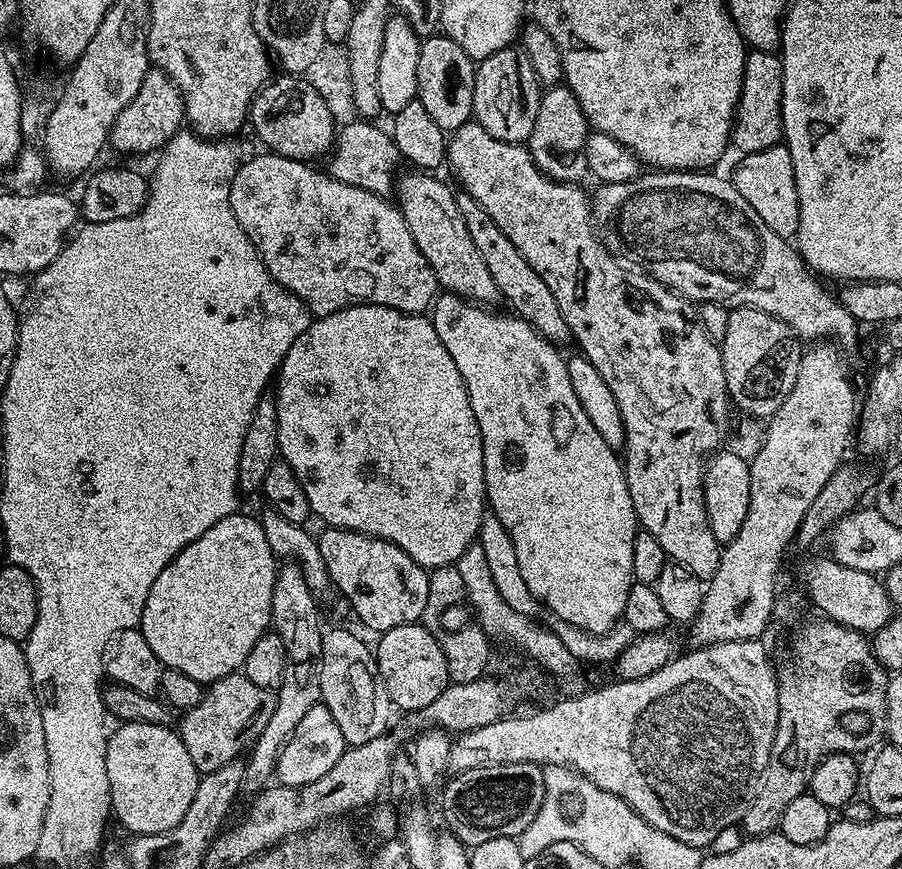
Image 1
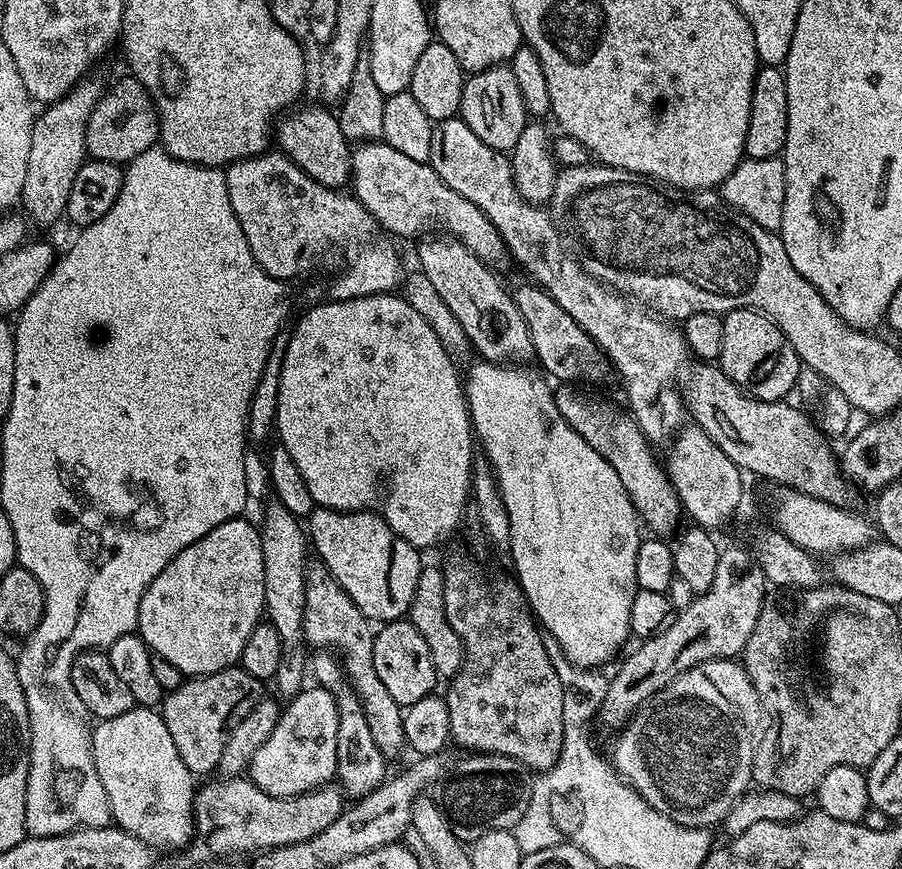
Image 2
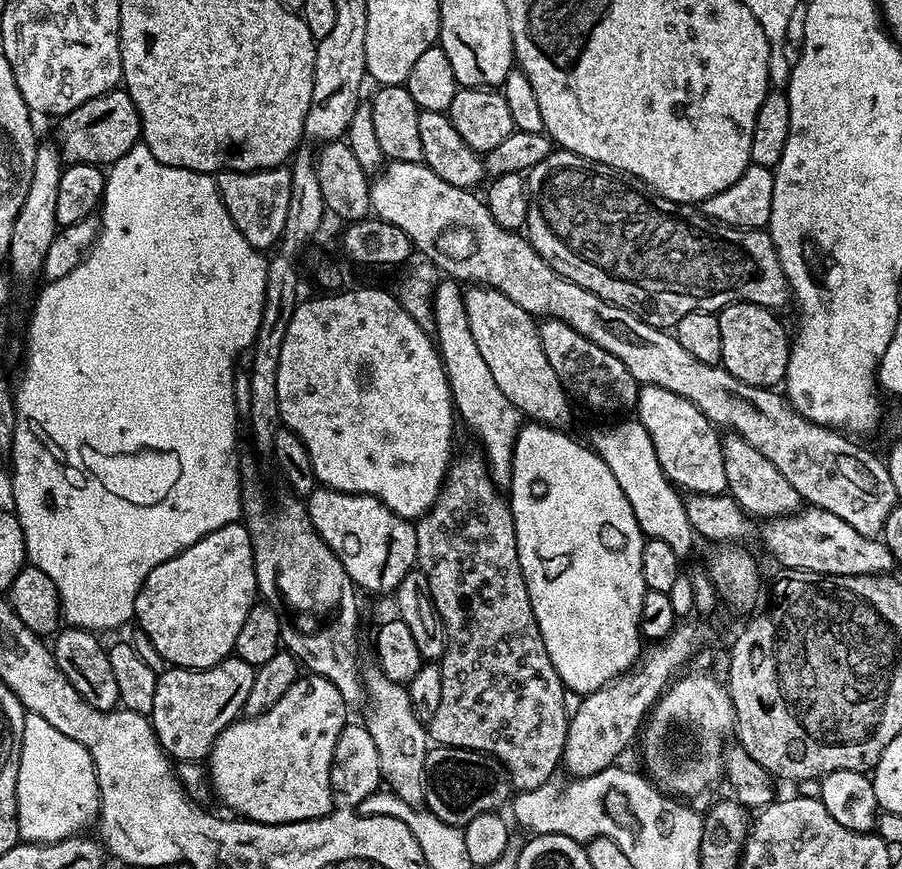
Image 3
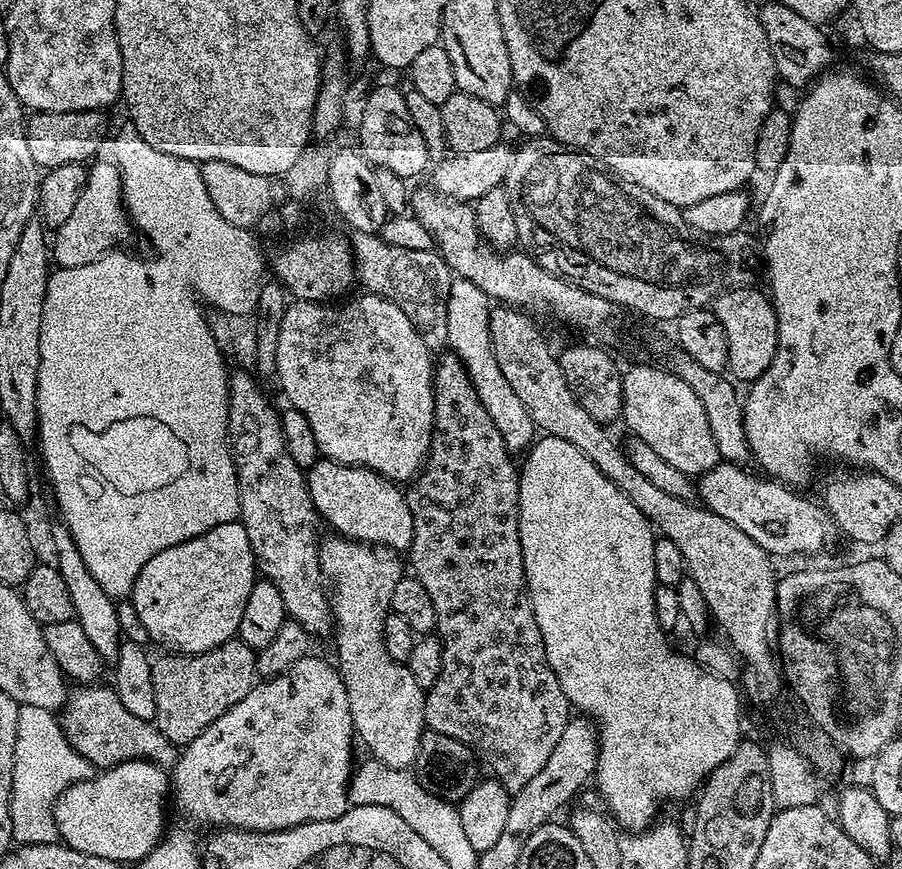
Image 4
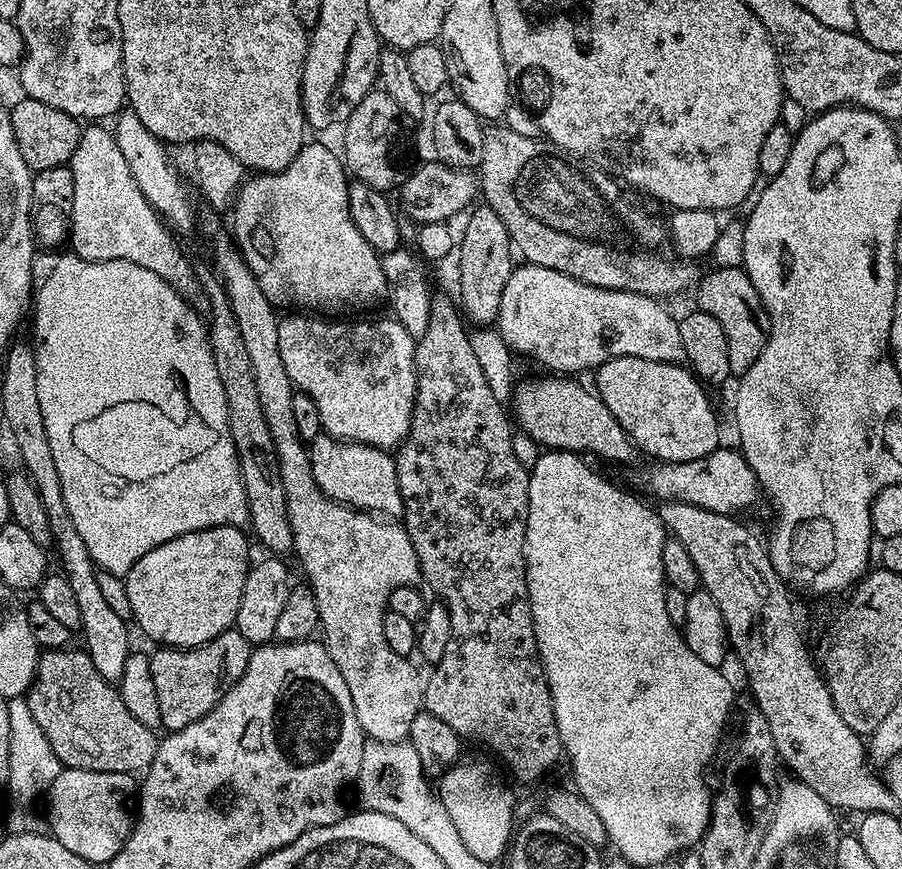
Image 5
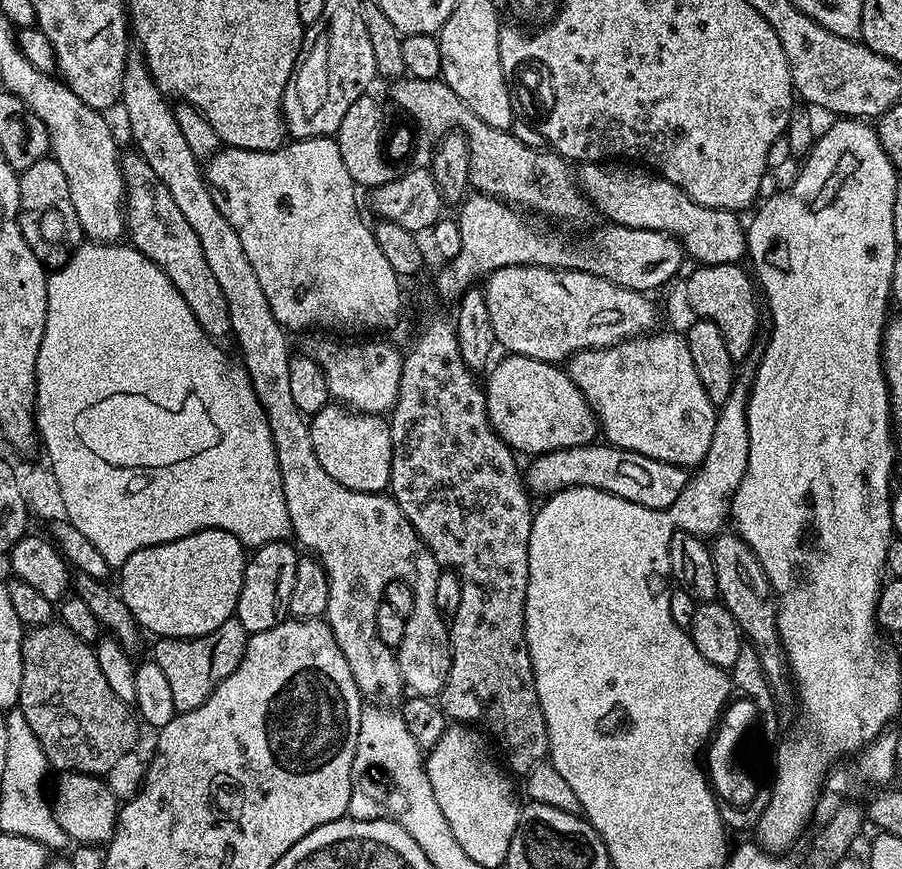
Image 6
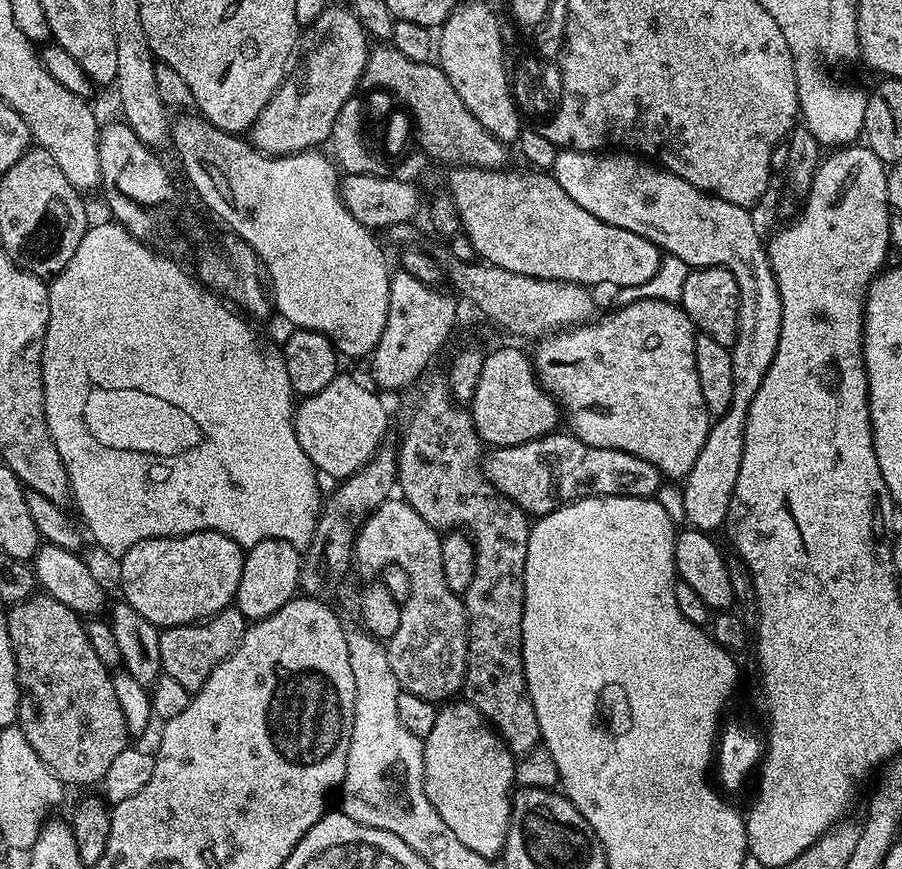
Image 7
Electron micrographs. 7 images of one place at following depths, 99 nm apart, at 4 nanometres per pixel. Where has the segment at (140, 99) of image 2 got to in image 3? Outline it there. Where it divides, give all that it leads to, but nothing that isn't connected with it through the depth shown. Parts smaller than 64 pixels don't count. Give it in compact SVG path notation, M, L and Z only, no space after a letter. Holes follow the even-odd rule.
M113 90L90 102L82 102L70 114L59 117L55 143L68 164L111 166L141 139L140 115L126 90Z

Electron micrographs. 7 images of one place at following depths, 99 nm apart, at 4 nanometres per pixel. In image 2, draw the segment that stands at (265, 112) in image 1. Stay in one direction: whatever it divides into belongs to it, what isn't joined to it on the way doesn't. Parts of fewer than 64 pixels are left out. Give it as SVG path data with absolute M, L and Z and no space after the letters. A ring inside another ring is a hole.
M299 108L288 114L293 116L285 115L275 129L274 140L280 143L279 151L324 188L343 189L352 179L352 148L342 134L337 113L324 108Z

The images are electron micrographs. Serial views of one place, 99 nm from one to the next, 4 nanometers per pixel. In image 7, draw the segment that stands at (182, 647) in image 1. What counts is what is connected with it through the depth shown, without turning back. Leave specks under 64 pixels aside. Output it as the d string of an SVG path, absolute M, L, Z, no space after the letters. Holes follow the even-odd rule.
M195 532L189 536L163 536L162 538L150 538L149 540L143 540L134 546L130 546L130 550L126 550L126 554L119 557L120 588L124 591L124 594L122 594L122 600L132 606L143 618L146 618L147 622L155 624L160 630L173 628L174 626L182 626L183 624L195 624L201 620L206 620L209 616L218 615L220 611L229 607L229 605L235 601L238 582L242 578L244 553L245 549L241 548L236 541L221 532Z

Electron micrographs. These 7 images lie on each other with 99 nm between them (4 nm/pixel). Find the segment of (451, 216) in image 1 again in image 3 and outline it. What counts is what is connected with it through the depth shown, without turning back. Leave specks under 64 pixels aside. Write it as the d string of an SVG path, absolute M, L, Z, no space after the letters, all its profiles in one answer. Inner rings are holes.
M468 286L463 289L464 305L466 306L466 322L470 322L470 334L474 334L474 342L478 345L478 351L482 353L482 359L485 360L486 366L490 366L490 375L494 377L494 382L498 382L498 390L502 390L502 394L506 394L506 398L510 398L510 402L517 408L529 421L537 424L547 424L549 428L563 429L564 424L568 424L572 420L573 401L570 399L568 392L562 386L562 382L558 382L558 374L554 374L550 362L546 358L546 353L542 350L542 338L537 321L526 310L522 310L522 306L518 306L518 302L510 302L510 298L506 298L506 294L502 294L493 288L483 286Z

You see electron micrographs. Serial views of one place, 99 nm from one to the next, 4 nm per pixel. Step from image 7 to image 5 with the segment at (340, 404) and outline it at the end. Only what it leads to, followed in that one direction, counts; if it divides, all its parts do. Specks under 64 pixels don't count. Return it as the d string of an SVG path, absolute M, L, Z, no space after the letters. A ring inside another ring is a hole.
M322 434L311 440L308 457L314 482L318 482L320 489L331 500L384 518L403 517L404 503L398 486L396 458L391 451L369 444L354 444L351 440L335 440Z

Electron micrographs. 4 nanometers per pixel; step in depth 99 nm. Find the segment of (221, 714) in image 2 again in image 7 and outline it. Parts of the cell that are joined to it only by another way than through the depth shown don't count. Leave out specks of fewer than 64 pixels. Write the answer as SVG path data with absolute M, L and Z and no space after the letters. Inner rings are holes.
M229 606L218 615L195 624L163 629L158 638L163 675L175 678L180 685L186 686L189 694L194 694L204 685L206 678L210 678L214 669L239 646L245 627L243 614L235 606Z

